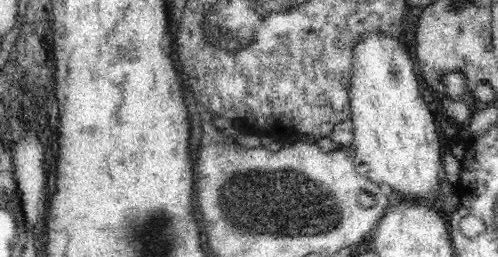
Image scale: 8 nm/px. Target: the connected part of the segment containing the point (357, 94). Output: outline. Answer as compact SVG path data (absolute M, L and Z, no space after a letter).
M380 30L360 33L353 50L347 93L356 171L380 186L388 184L406 200L436 200L442 146L432 112L420 93L410 52L400 39Z

